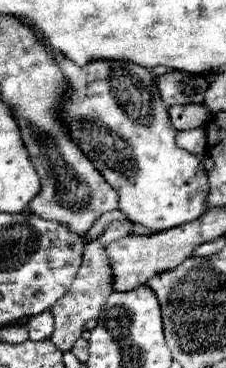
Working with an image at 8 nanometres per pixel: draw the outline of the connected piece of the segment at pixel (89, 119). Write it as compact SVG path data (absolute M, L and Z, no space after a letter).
M40 41L48 53L58 59L58 65L68 73L70 91L66 93L66 101L62 105L62 117L70 123L70 135L82 145L84 153L98 165L106 181L120 193L120 209L128 215L130 221L144 225L148 231L158 233L180 223L188 223L198 219L206 211L206 197L210 191L208 173L204 169L206 153L192 155L176 145L176 129L170 123L168 107L164 105L160 91L156 87L156 79L146 67L126 61L94 61L84 67L76 65L70 59L62 59L62 55Z

